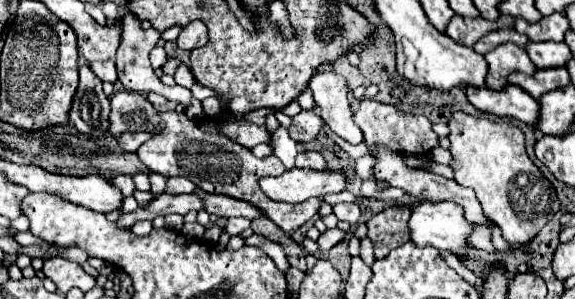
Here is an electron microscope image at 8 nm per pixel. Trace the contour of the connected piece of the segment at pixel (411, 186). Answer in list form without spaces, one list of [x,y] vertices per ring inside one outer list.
[[[371,145],[369,147],[369,153],[375,157],[375,167],[373,167],[373,173],[377,177],[377,181],[387,181],[391,183],[393,187],[401,187],[405,189],[409,195],[415,195],[415,197],[425,197],[427,201],[453,201],[457,205],[461,205],[465,209],[465,219],[471,221],[471,223],[477,223],[477,225],[485,225],[485,227],[493,227],[493,223],[483,215],[483,209],[481,209],[481,203],[477,201],[473,189],[467,189],[467,187],[461,187],[459,183],[451,181],[451,179],[445,179],[445,177],[439,177],[431,171],[423,171],[423,169],[411,169],[405,165],[403,161],[403,155],[401,153],[395,153],[391,149],[387,149],[385,145]]]

